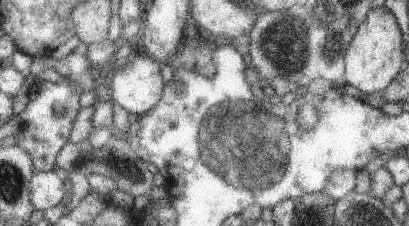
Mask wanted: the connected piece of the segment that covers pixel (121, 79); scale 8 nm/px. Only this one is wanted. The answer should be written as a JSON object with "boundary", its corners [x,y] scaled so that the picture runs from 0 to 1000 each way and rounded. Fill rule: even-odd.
{"boundary":[[[350,230],[340,248],[320,248],[315,265],[296,274],[257,381],[257,425],[271,434],[271,451],[281,469],[301,478],[315,513],[325,513],[325,504],[359,513],[374,478],[384,478],[384,460],[399,442],[403,407],[408,407],[408,381],[394,336],[394,283],[355,257]]]}

